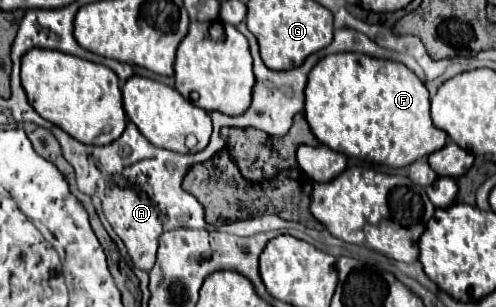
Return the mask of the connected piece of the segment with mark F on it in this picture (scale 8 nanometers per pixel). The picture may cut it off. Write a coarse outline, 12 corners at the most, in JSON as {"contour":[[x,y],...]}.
{"contour":[[362,53],[306,83],[316,139],[406,167],[446,143],[424,83]]}

